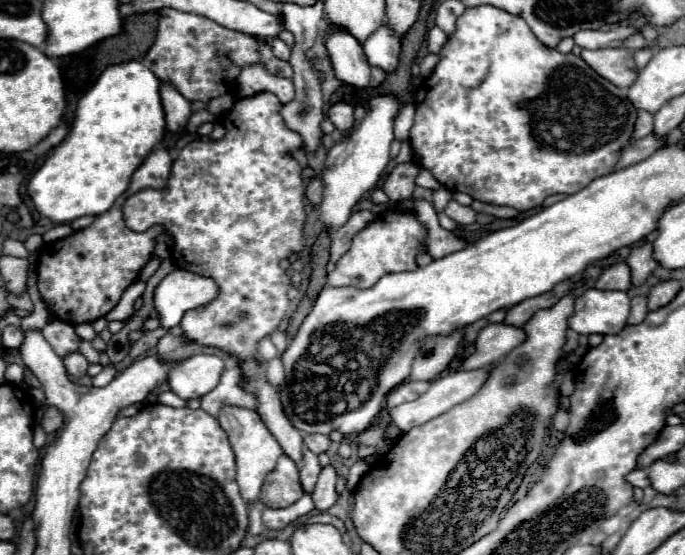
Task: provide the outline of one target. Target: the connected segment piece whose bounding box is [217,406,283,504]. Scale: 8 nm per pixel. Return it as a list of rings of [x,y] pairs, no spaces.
[[[227,406],[219,414],[219,424],[225,430],[229,444],[235,452],[235,462],[237,462],[237,484],[241,490],[241,498],[245,502],[257,502],[261,486],[265,482],[265,476],[275,468],[277,458],[283,454],[281,446],[277,440],[271,436],[271,432],[265,428],[265,424],[259,420],[259,414],[255,410],[245,410],[245,408],[233,408]]]

